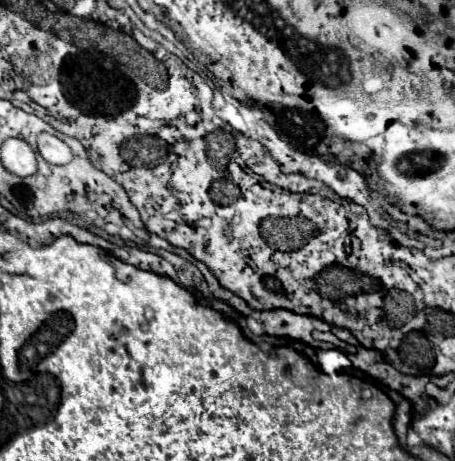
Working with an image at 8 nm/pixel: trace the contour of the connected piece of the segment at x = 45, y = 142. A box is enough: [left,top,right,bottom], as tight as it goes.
[37,133,73,165]

